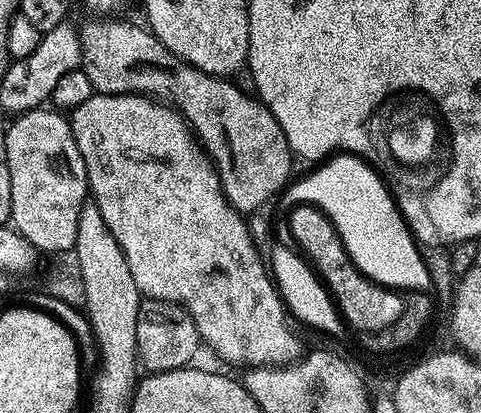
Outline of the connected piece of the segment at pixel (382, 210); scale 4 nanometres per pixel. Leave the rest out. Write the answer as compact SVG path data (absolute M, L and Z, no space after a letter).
M348 152L329 157L327 161L317 165L313 170L316 171L306 175L301 182L293 181L287 187L286 195L288 194L289 203L311 204L318 207L332 221L346 252L368 278L373 278L381 286L395 288L400 292L431 291L430 272L426 272L421 247L412 237L412 232L404 221L404 215L400 213L400 207L396 205L396 200L388 189L385 179L365 159Z

